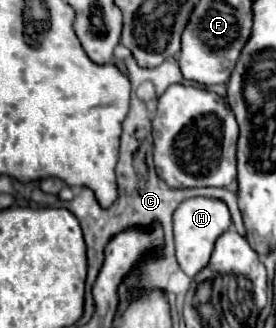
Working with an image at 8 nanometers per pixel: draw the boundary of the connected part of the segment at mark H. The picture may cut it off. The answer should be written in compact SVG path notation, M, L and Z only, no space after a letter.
M188 198L174 212L174 240L176 240L176 260L178 266L192 278L196 276L214 250L216 238L232 226L228 206L222 200L214 198Z

